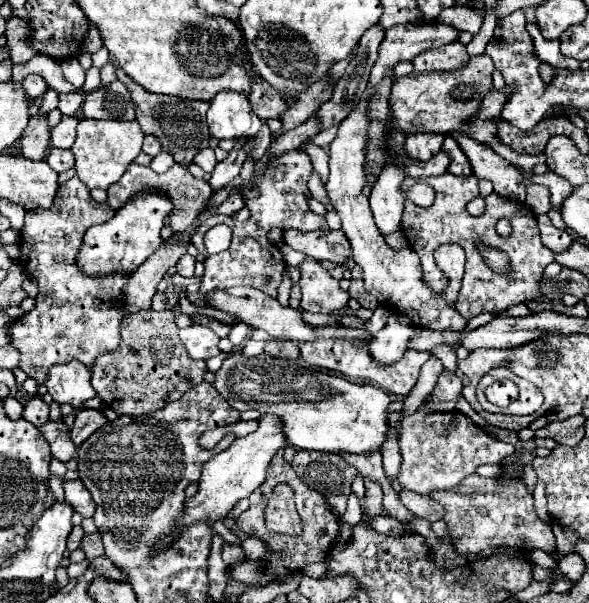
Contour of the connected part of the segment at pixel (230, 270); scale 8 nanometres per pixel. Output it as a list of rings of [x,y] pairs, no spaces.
[[[293,150],[293,152],[285,152],[281,156],[275,156],[273,160],[269,160],[269,164],[265,166],[263,172],[253,172],[251,182],[255,182],[255,186],[245,184],[241,188],[243,194],[243,202],[249,208],[251,216],[245,222],[223,222],[233,230],[233,240],[231,246],[215,256],[205,256],[205,274],[201,278],[201,288],[195,294],[189,294],[189,302],[197,308],[209,308],[209,304],[205,304],[205,296],[207,292],[215,292],[221,288],[231,288],[231,286],[249,286],[249,288],[263,288],[263,278],[269,276],[273,278],[273,284],[267,286],[267,296],[277,298],[277,286],[283,280],[283,272],[285,272],[285,264],[283,264],[283,256],[281,252],[269,242],[267,234],[271,232],[273,226],[279,228],[297,228],[297,230],[317,230],[323,224],[315,222],[315,212],[309,210],[309,176],[313,174],[313,164],[307,156],[307,152],[303,150]]]

